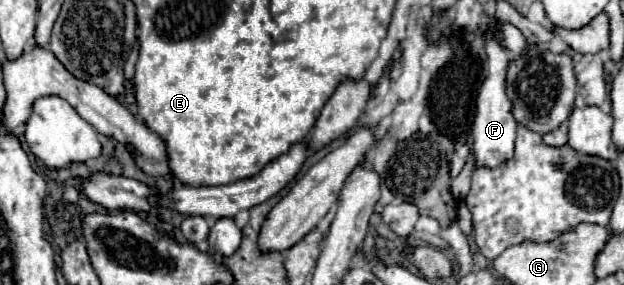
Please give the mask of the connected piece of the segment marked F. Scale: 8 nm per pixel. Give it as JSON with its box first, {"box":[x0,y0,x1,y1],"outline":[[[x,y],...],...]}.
{"box":[471,20,517,168],"outline":[[[489,20],[489,32],[487,32],[487,42],[485,42],[485,50],[489,54],[489,78],[483,82],[483,86],[479,88],[477,94],[477,112],[475,112],[475,120],[471,126],[471,134],[473,134],[473,160],[475,166],[481,168],[497,168],[499,164],[509,162],[509,158],[513,158],[513,142],[515,142],[515,130],[517,130],[517,122],[511,114],[511,100],[505,94],[505,72],[507,72],[507,50],[497,42],[497,40],[489,40],[489,34],[497,28],[497,20]]]}

